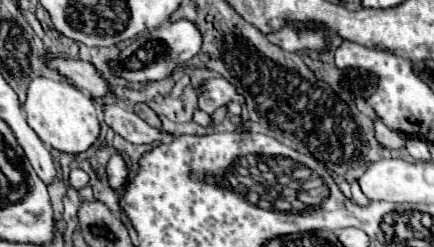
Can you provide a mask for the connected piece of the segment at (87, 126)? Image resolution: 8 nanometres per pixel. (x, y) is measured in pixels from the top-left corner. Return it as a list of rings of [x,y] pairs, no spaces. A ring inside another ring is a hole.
[[[37,77],[31,81],[27,91],[27,123],[39,135],[39,139],[63,153],[83,153],[99,137],[99,119],[95,103],[89,95],[79,91],[67,81],[53,81],[47,77]]]

